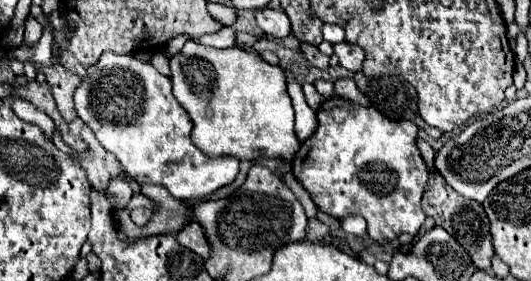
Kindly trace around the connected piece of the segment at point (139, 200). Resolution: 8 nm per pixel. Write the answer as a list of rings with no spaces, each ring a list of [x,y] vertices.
[[[142,193],[134,194],[128,204],[128,210],[129,210],[128,212],[133,210],[134,208],[139,208],[139,207],[148,208],[154,211],[155,206],[154,203]]]

